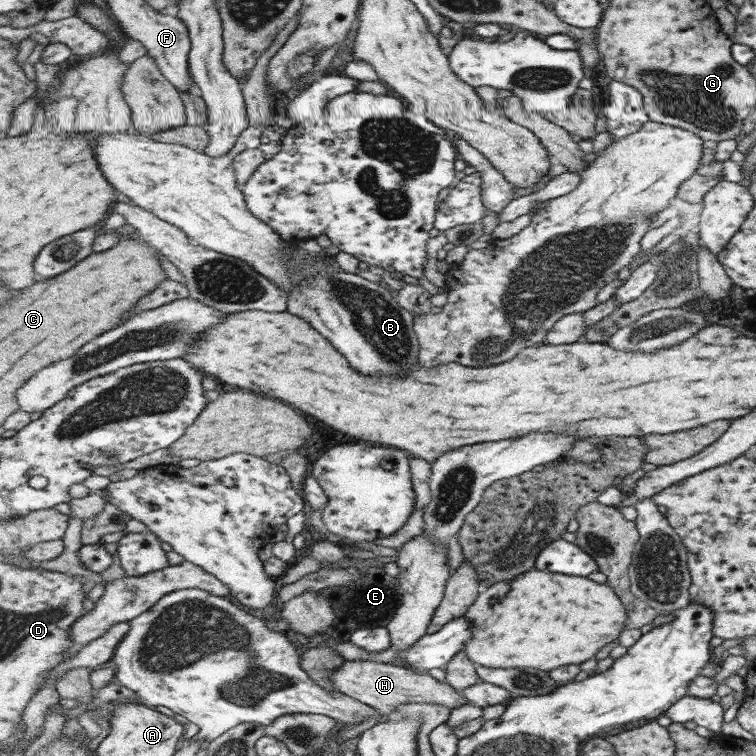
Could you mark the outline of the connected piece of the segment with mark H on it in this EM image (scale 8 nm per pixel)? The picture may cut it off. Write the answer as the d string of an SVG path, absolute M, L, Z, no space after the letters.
M346 660L342 667L335 670L331 681L341 693L348 694L373 708L380 714L391 716L396 706L405 703L437 703L456 709L471 703L463 693L457 694L449 684L437 682L433 676L421 670L409 671L399 665L370 660Z

